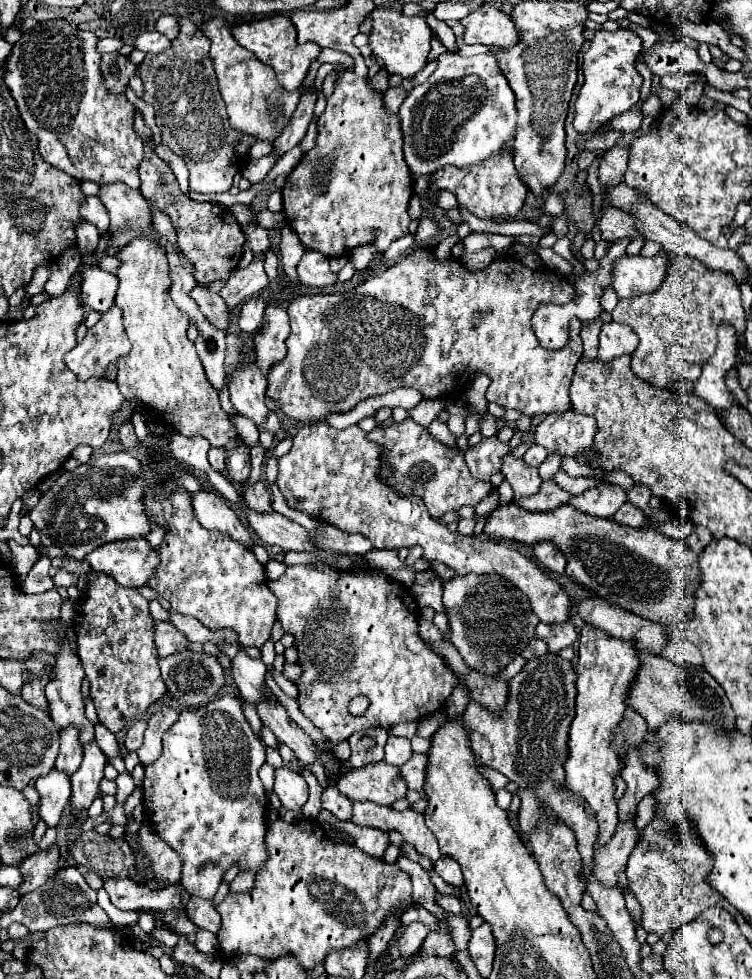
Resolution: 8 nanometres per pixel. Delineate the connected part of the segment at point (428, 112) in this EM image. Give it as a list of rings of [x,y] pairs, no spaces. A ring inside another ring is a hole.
[[[445,52],[439,56],[437,70],[427,78],[427,82],[415,86],[407,94],[407,98],[399,108],[399,116],[403,130],[405,162],[411,170],[413,180],[449,164],[467,168],[471,164],[479,164],[479,160],[485,160],[485,156],[491,156],[491,152],[497,152],[503,146],[509,148],[515,136],[515,122],[517,122],[515,96],[497,64],[497,58],[493,54],[463,58],[455,52]]]

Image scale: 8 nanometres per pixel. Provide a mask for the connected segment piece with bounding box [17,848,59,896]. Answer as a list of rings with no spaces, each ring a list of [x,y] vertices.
[[[51,848],[49,852],[39,852],[35,856],[27,856],[27,860],[23,860],[23,864],[19,866],[21,876],[23,876],[23,882],[17,888],[19,896],[33,892],[41,884],[45,884],[51,876],[55,876],[57,858],[59,858],[57,848]]]

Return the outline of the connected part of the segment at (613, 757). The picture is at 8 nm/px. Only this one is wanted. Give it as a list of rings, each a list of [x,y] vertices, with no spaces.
[[[583,628],[579,636],[579,664],[577,664],[577,706],[575,718],[569,728],[567,740],[567,760],[565,768],[565,788],[579,794],[595,812],[599,822],[599,836],[595,850],[611,840],[617,826],[617,802],[613,798],[615,786],[613,776],[623,770],[623,760],[609,748],[611,730],[621,722],[625,712],[627,688],[631,686],[637,672],[635,646],[627,640],[615,640],[599,628]]]

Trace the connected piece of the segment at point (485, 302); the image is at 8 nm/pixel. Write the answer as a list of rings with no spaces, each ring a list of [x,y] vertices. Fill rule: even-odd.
[[[415,250],[411,256],[403,258],[399,264],[387,268],[383,274],[377,274],[373,278],[369,278],[367,282],[363,282],[361,286],[345,292],[345,294],[331,294],[331,296],[299,296],[295,298],[287,312],[291,318],[291,334],[287,338],[287,356],[285,360],[277,362],[269,374],[269,386],[267,386],[267,398],[271,398],[279,410],[295,420],[301,422],[317,422],[321,420],[327,412],[349,412],[357,406],[357,402],[369,398],[369,396],[377,396],[377,394],[387,394],[395,388],[401,386],[409,386],[415,388],[419,392],[425,394],[425,398],[439,398],[439,396],[449,396],[449,392],[455,392],[459,388],[465,386],[465,376],[473,376],[475,372],[483,372],[491,378],[491,386],[487,390],[487,400],[495,402],[503,408],[515,408],[525,416],[537,416],[537,414],[555,414],[555,412],[567,412],[571,408],[571,400],[569,400],[569,384],[571,384],[571,376],[575,370],[575,364],[579,360],[579,356],[563,356],[563,350],[545,350],[539,346],[539,340],[533,336],[531,330],[531,316],[537,310],[537,306],[541,302],[553,302],[553,304],[567,304],[575,298],[575,288],[573,284],[569,284],[567,280],[563,280],[560,275],[554,272],[545,272],[542,269],[531,270],[527,268],[523,262],[513,260],[513,258],[503,258],[503,260],[495,260],[489,268],[481,270],[481,272],[469,272],[459,260],[445,260],[445,262],[437,262],[433,258],[431,250]]]

